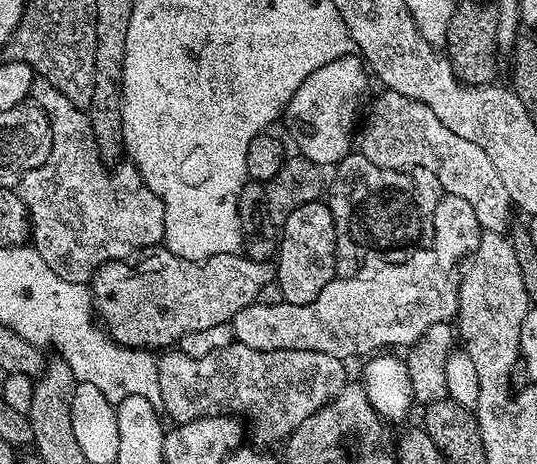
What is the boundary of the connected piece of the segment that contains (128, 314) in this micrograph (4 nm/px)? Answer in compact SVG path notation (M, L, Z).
M156 248L139 260L108 262L97 270L90 289L94 313L115 342L160 352L175 347L187 333L231 323L242 308L258 302L258 292L273 280L272 262L255 262L243 253L219 254L195 262Z

